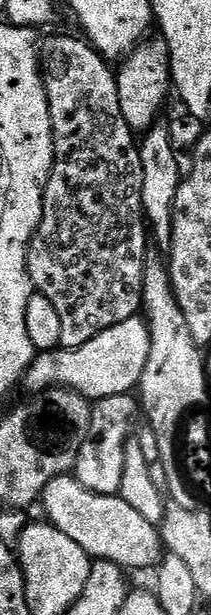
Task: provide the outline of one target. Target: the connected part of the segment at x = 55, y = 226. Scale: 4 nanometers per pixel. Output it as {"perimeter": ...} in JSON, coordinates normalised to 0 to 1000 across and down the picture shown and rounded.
{"perimeter":[[[242,57],[227,63],[209,62],[194,70],[194,109],[213,117],[242,202],[261,211],[261,267],[213,307],[204,351],[185,371],[166,374],[166,384],[147,387],[147,402],[128,407],[128,442],[147,452],[147,465],[180,478],[232,483],[237,493],[270,501],[270,509],[289,515],[289,559],[308,564],[403,561],[403,554],[441,554],[460,541],[498,541],[498,535],[536,535],[536,528],[573,528],[573,522],[611,522],[664,511],[678,496],[673,452],[687,447],[692,415],[706,407],[706,364],[668,327],[678,306],[668,249],[645,215],[621,213],[611,203],[592,203],[592,190],[573,185],[573,158],[555,158],[550,117],[531,104],[493,96],[408,62],[360,57]]]}

